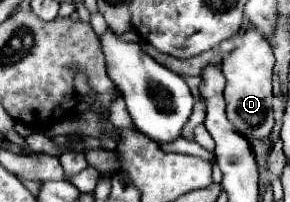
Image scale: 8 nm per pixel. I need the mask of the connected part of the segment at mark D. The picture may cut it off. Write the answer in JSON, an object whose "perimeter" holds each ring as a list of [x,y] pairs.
{"perimeter":[[[246,31],[240,45],[224,57],[222,71],[226,77],[226,115],[238,133],[246,139],[264,139],[274,127],[272,115],[272,67],[274,55],[270,43],[258,31]]]}

